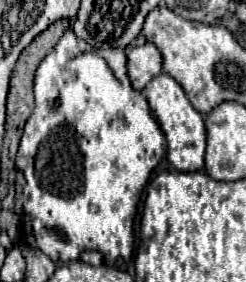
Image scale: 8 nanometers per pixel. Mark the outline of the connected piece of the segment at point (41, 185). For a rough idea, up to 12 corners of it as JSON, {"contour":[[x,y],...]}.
{"contour":[[126,55],[36,71],[22,241],[132,257],[166,139]]}

